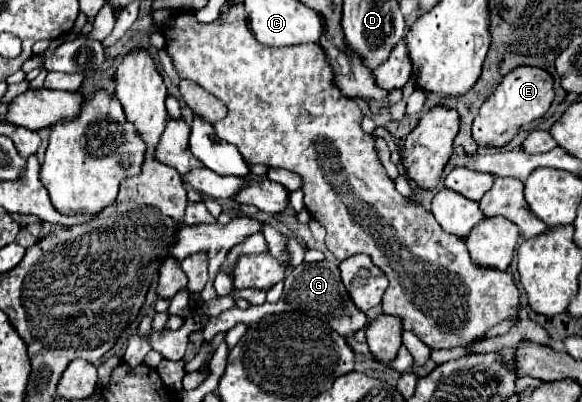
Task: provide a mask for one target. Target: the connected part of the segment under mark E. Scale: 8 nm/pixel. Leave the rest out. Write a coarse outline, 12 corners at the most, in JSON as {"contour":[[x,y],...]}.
{"contour":[[547,70],[509,72],[483,102],[473,140],[505,146],[553,102]]}

